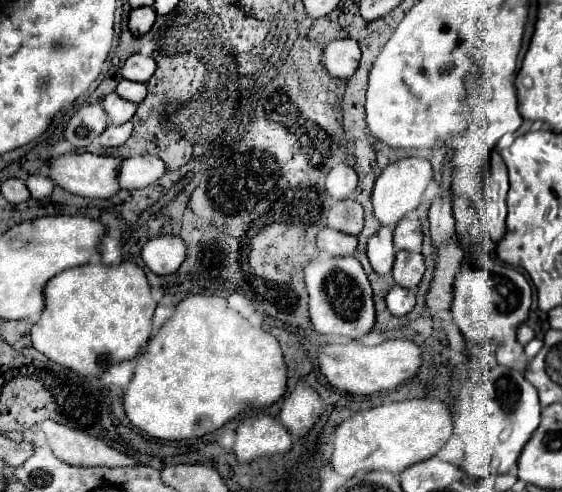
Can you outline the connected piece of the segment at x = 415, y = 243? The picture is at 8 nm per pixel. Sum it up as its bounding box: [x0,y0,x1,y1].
[393,218,423,250]

